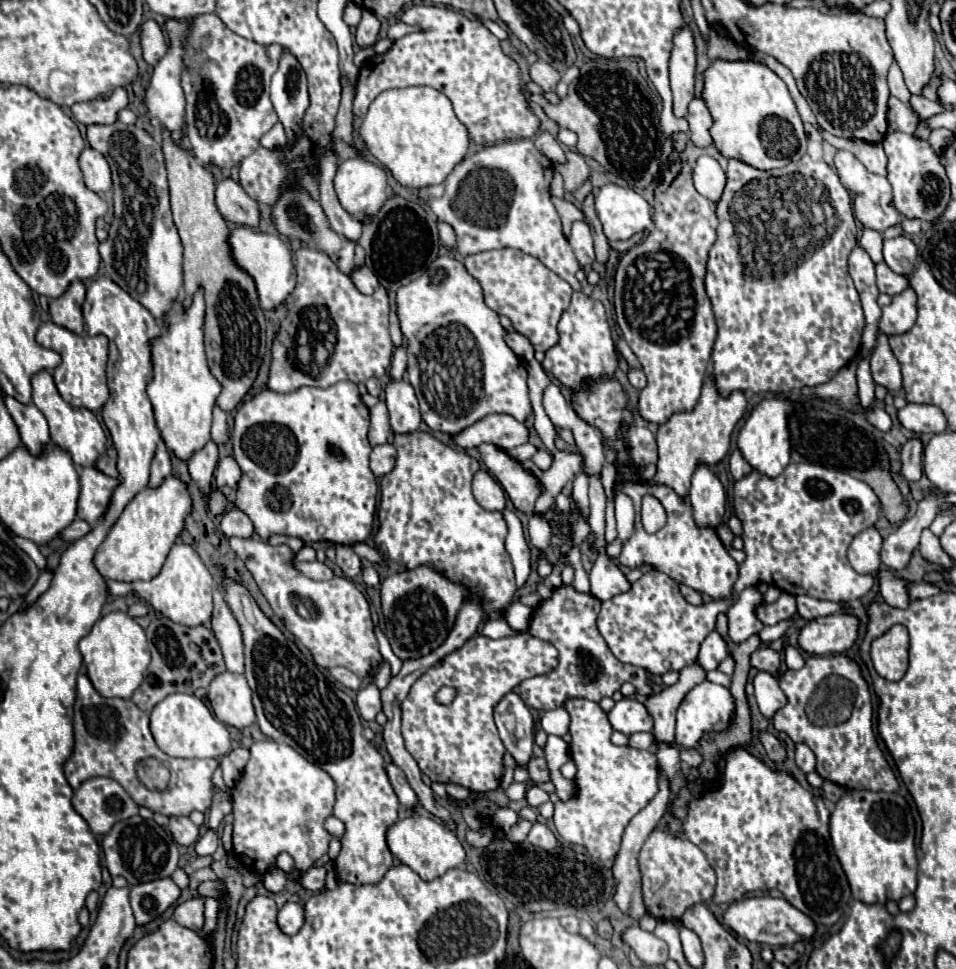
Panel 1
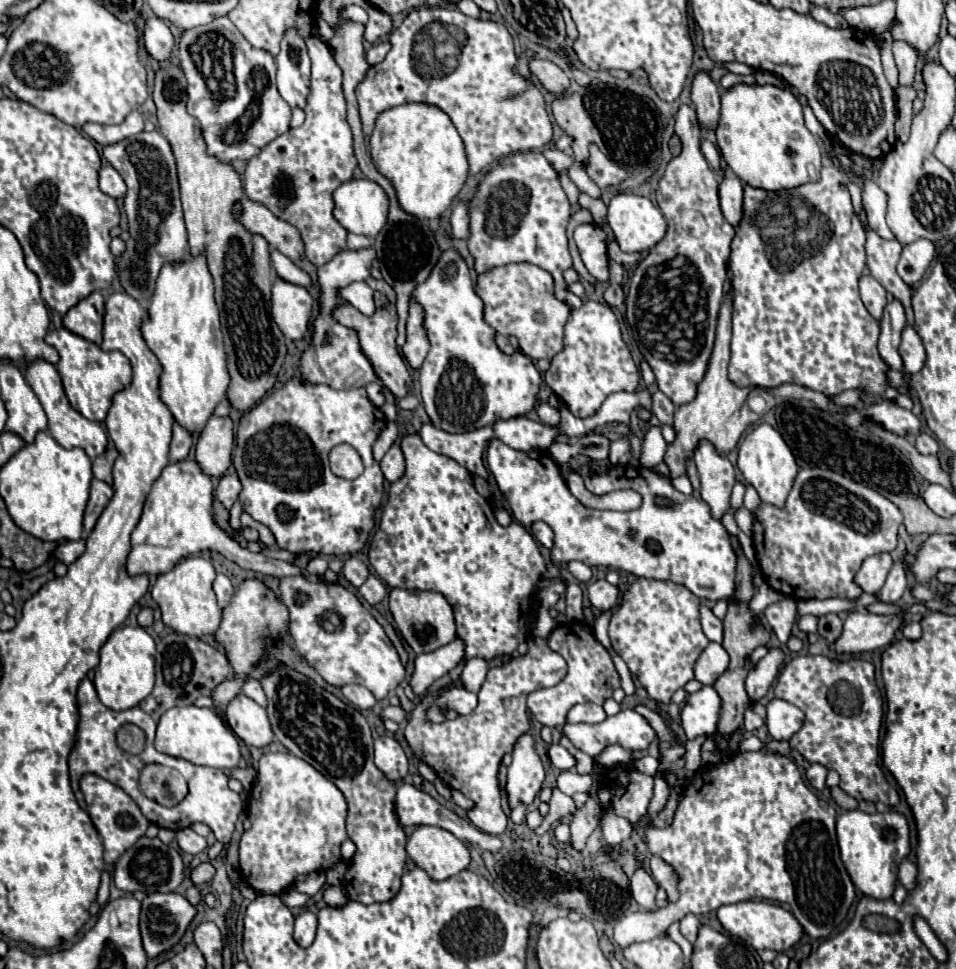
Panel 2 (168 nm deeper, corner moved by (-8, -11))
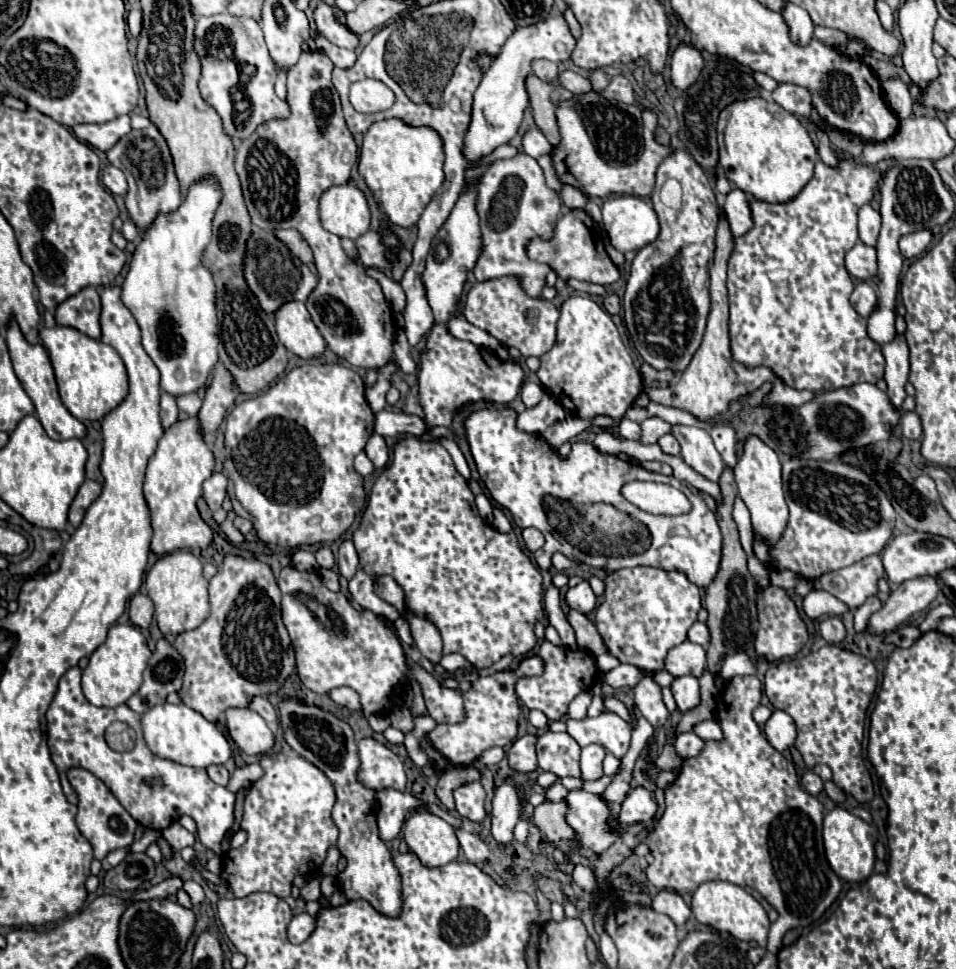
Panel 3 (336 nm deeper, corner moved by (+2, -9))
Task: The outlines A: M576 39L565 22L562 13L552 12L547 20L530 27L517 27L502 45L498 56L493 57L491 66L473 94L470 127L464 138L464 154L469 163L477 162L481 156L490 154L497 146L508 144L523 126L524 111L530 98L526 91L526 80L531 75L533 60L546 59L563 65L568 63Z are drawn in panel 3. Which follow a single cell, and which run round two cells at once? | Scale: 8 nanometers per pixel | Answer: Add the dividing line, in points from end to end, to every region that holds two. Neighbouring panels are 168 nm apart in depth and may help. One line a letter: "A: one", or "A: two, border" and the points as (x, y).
A: one

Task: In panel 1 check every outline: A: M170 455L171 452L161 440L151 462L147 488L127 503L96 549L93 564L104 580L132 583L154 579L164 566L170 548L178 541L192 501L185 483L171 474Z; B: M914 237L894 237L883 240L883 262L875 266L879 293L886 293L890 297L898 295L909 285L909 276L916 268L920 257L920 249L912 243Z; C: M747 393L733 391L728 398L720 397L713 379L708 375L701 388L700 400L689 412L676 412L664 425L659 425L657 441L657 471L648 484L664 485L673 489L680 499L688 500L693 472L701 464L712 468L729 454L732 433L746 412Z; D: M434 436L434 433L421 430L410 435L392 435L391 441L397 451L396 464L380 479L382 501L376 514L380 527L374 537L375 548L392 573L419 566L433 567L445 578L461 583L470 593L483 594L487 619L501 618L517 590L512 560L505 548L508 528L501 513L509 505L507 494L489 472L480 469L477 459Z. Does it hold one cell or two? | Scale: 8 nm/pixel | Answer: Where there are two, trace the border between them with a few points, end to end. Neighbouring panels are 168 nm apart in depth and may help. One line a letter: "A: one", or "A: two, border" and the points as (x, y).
A: two, border (171, 475), (155, 488), (147, 488)
B: two, border (883, 261), (892, 271), (907, 277)
C: one
D: two, border (480, 469), (471, 480), (470, 486), (473, 497), (487, 510), (500, 512)

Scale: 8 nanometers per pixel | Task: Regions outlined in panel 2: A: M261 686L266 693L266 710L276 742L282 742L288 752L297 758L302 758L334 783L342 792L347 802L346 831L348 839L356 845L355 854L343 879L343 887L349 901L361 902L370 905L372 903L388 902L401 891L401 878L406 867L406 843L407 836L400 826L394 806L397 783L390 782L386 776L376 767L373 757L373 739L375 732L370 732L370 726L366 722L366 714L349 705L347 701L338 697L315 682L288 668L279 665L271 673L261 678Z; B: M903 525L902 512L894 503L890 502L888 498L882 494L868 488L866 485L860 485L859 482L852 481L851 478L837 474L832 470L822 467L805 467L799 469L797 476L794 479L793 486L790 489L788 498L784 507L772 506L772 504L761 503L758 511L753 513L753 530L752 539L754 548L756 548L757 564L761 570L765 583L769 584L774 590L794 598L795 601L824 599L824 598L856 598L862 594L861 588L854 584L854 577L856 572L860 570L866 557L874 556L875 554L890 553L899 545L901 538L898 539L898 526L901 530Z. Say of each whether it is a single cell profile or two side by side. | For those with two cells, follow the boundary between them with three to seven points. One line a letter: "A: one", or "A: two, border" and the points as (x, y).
A: one
B: one

